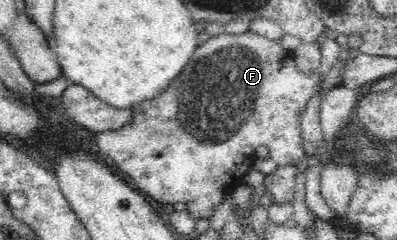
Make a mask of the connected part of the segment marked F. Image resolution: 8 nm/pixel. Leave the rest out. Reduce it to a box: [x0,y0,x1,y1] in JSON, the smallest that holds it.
[96,31,319,220]

